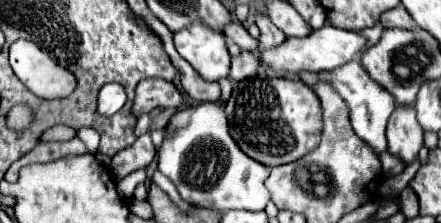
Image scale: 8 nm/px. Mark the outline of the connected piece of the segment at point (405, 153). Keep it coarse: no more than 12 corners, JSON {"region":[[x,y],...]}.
{"region":[[413,106],[387,124],[389,152],[411,164],[423,146]]}

